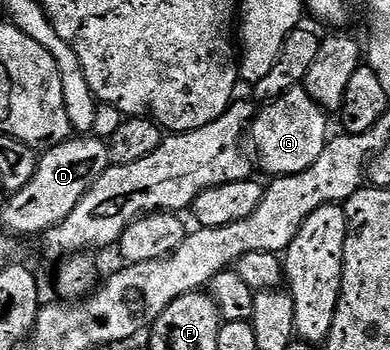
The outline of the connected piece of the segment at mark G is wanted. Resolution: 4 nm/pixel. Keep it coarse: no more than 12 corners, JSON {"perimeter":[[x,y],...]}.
{"perimeter":[[303,87],[256,112],[254,152],[275,177],[304,173],[329,144]]}

